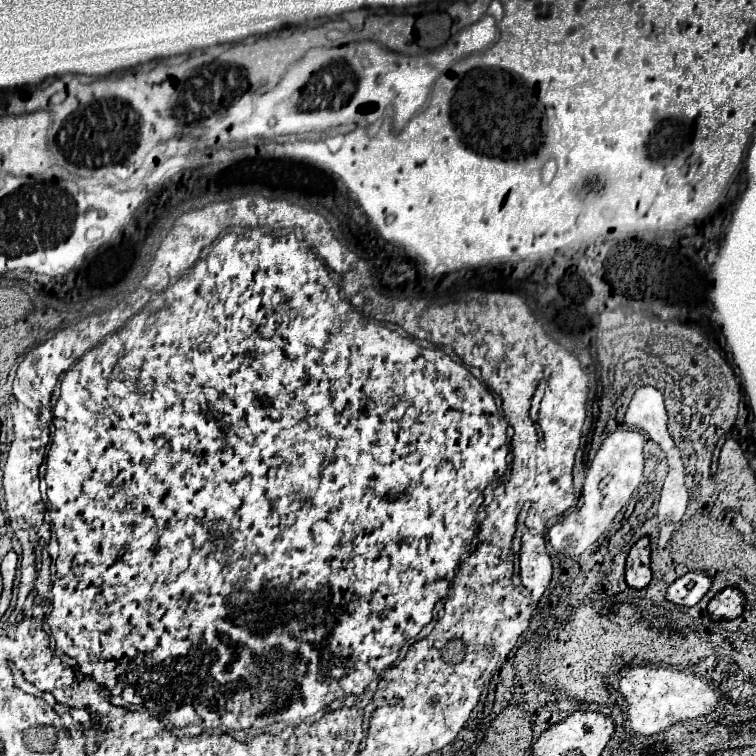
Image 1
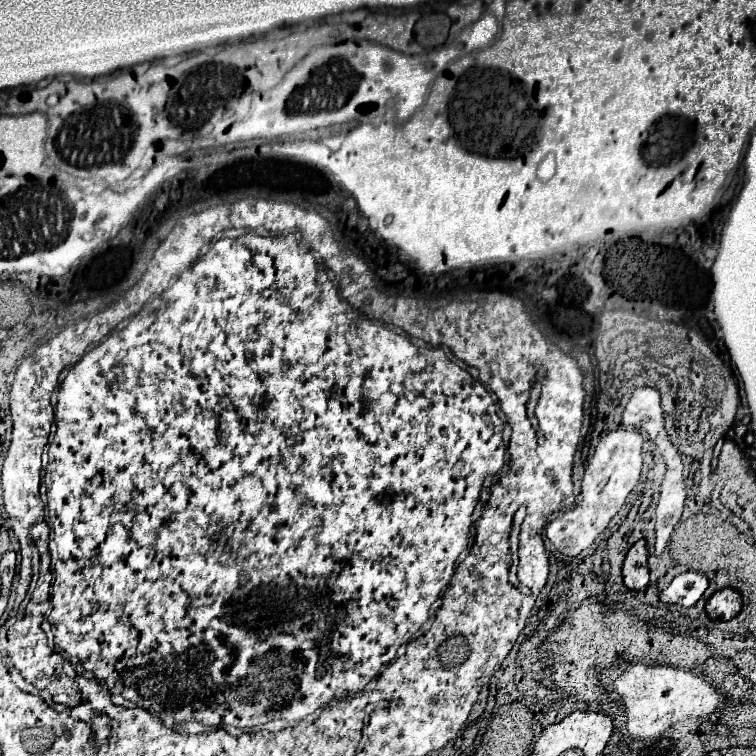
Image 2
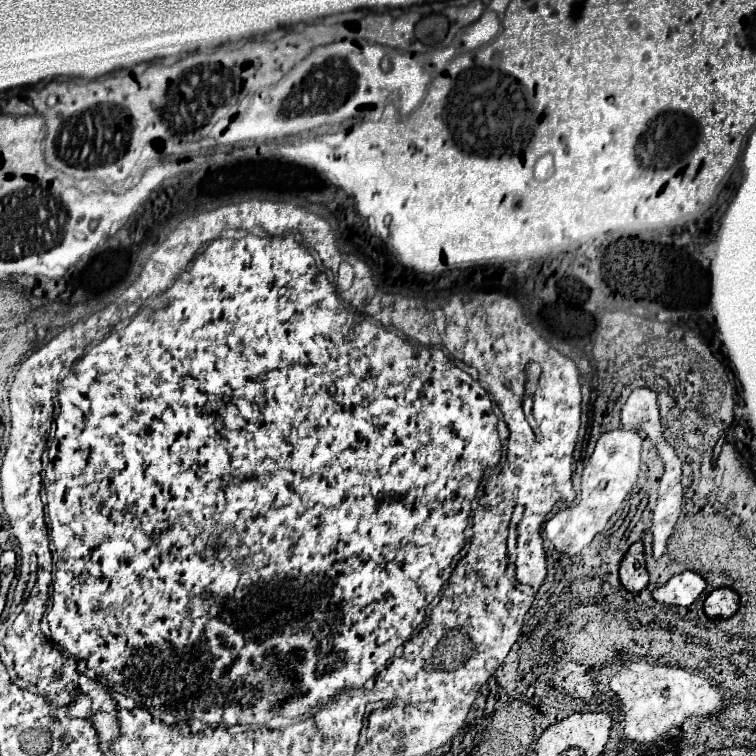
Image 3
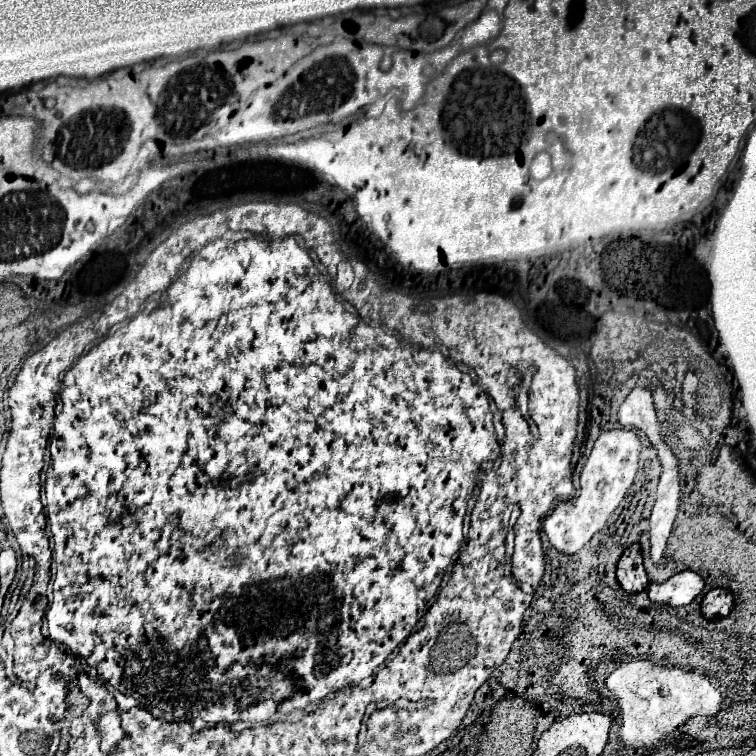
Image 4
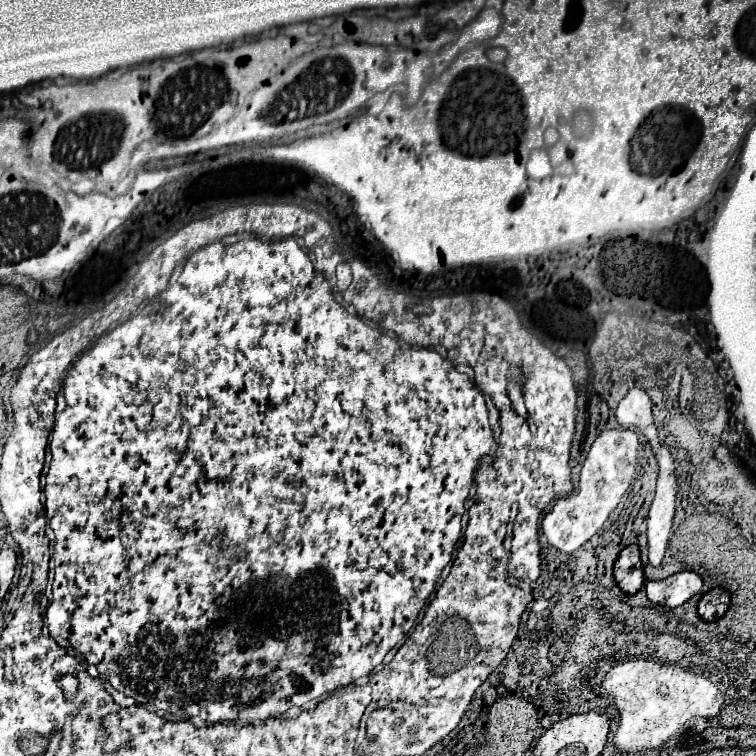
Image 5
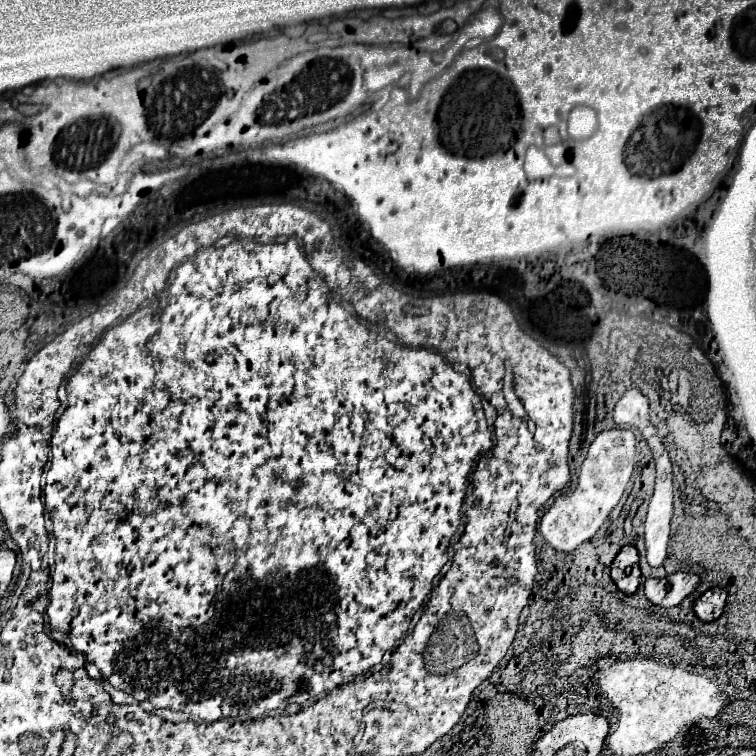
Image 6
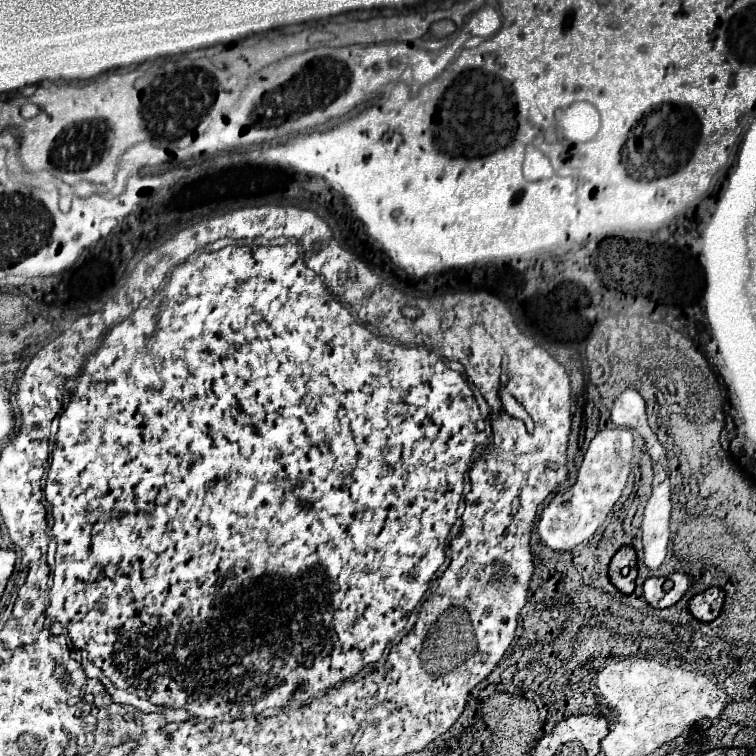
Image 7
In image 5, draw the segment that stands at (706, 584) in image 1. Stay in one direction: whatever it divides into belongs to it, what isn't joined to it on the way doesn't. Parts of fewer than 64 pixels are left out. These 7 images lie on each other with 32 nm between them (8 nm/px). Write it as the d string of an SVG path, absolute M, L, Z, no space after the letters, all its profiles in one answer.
M678 572L664 580L648 580L646 594L648 600L660 606L680 606L690 596L702 590L702 578L696 572Z

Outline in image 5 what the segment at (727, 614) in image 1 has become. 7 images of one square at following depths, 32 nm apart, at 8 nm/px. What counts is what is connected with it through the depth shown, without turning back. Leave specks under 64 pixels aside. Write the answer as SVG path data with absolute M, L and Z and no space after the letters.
M712 588L706 594L702 594L702 598L698 602L698 616L702 620L706 620L706 622L718 620L726 612L728 602L730 602L728 590L724 590L724 588Z

